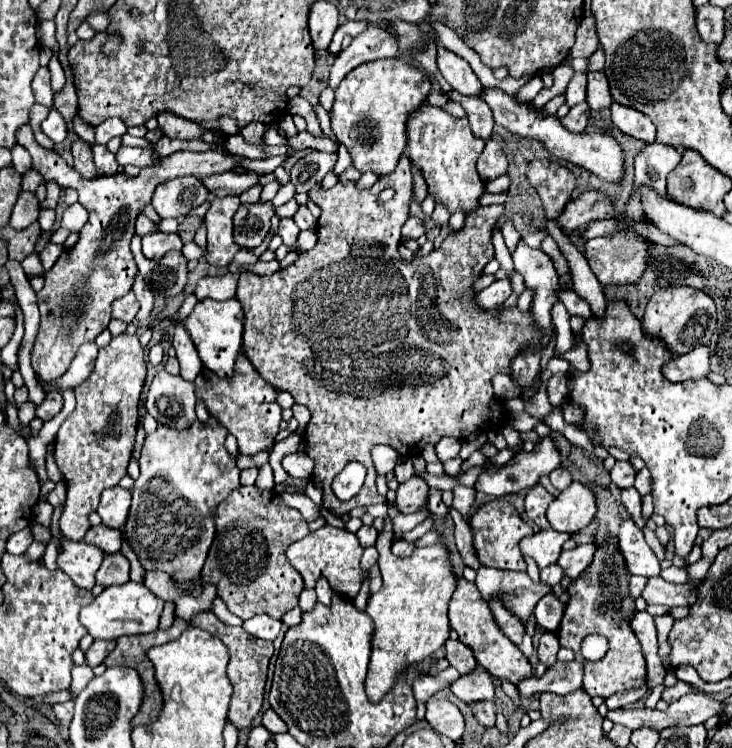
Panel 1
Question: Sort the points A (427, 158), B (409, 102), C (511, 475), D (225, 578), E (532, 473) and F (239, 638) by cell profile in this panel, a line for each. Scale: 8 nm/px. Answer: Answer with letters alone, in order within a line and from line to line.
A
B
C E
D
F

